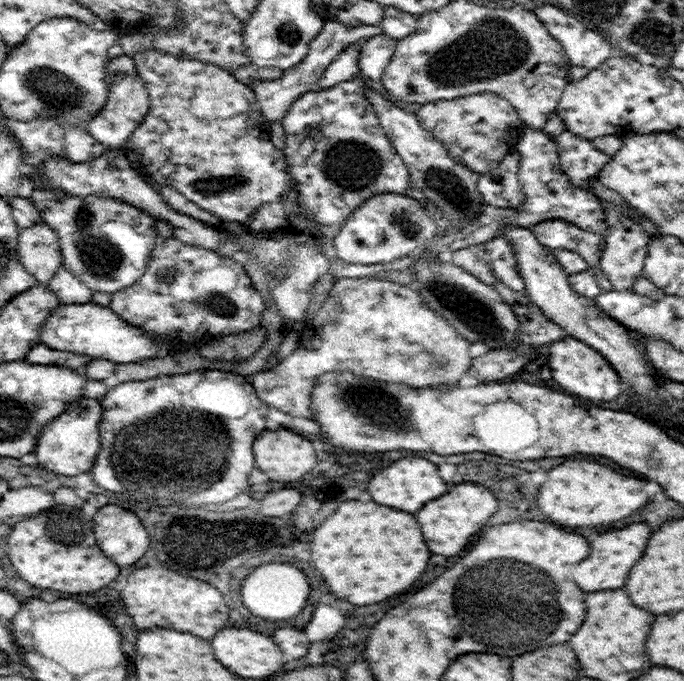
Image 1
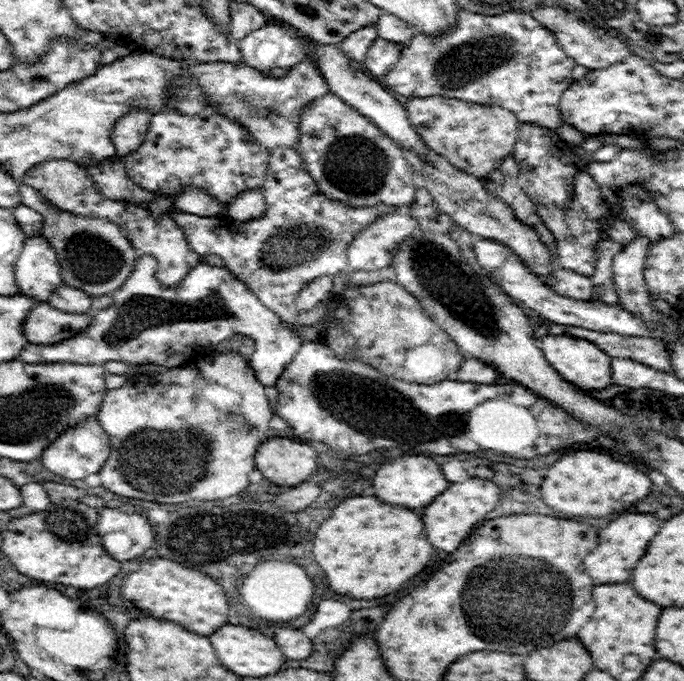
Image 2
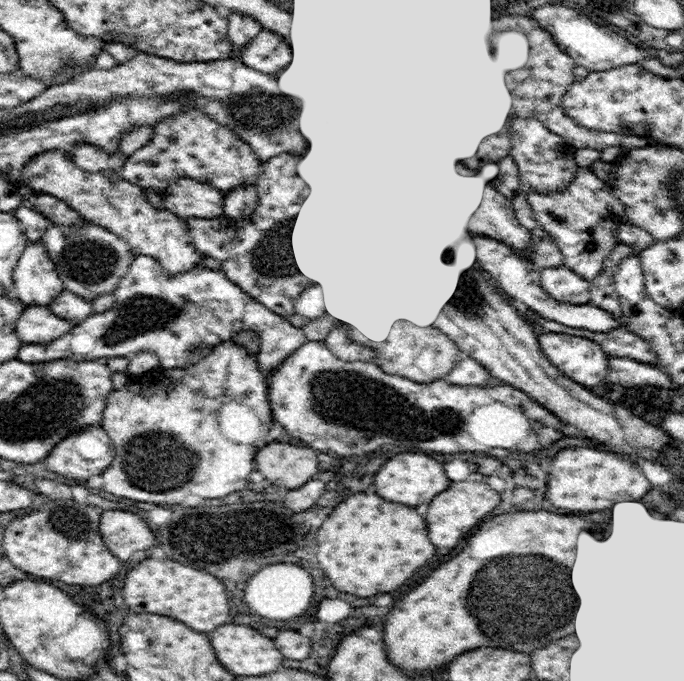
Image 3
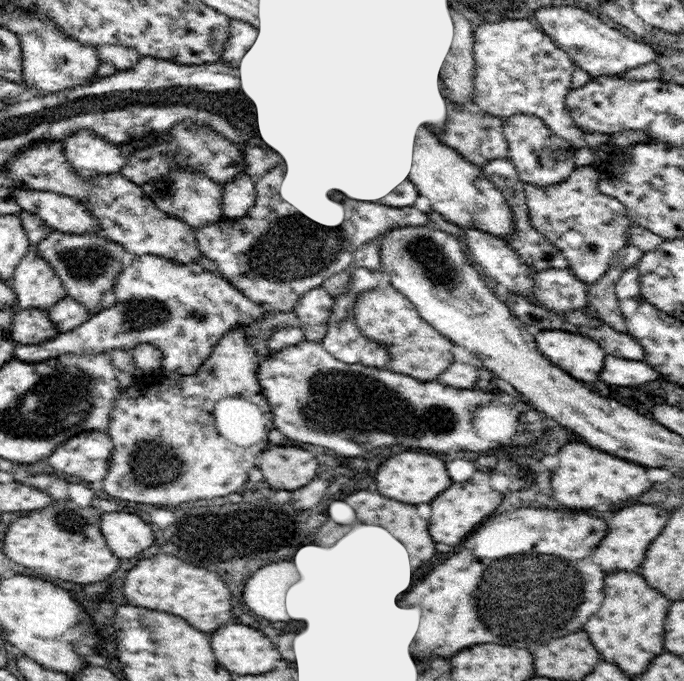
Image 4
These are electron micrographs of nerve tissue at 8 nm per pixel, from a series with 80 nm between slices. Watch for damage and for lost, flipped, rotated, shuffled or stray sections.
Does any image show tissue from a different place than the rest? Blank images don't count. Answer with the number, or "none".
none

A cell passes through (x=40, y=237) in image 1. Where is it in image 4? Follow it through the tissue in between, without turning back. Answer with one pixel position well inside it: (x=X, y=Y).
(x=38, y=287)

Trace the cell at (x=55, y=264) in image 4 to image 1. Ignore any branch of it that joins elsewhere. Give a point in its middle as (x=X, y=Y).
(x=107, y=244)

